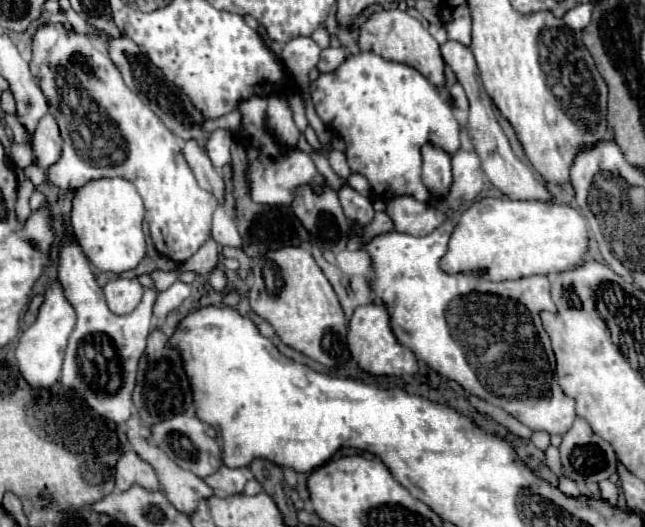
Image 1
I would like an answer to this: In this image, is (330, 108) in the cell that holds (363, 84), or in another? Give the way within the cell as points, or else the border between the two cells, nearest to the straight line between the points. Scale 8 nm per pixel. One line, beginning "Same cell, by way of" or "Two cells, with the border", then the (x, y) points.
Same cell, by way of (352, 93), (340, 86)

